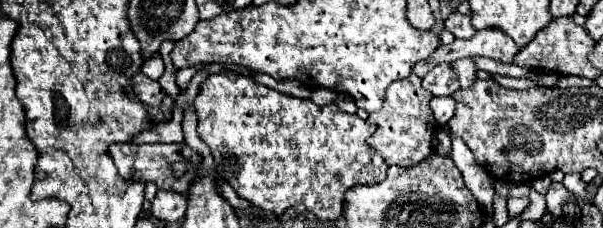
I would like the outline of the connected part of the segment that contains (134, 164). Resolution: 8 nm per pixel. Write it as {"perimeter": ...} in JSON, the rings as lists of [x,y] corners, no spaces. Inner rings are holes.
{"perimeter":[[[185,142],[181,144],[113,144],[111,146],[111,158],[119,170],[119,174],[127,180],[145,180],[145,182],[153,182],[157,184],[157,188],[163,188],[163,190],[177,190],[177,192],[187,192],[191,182],[193,182],[193,176],[197,172],[197,168],[201,166],[201,156],[197,150],[191,150]],[[175,162],[189,162],[189,170],[175,178],[173,176],[173,170],[171,170],[171,164]]]}

